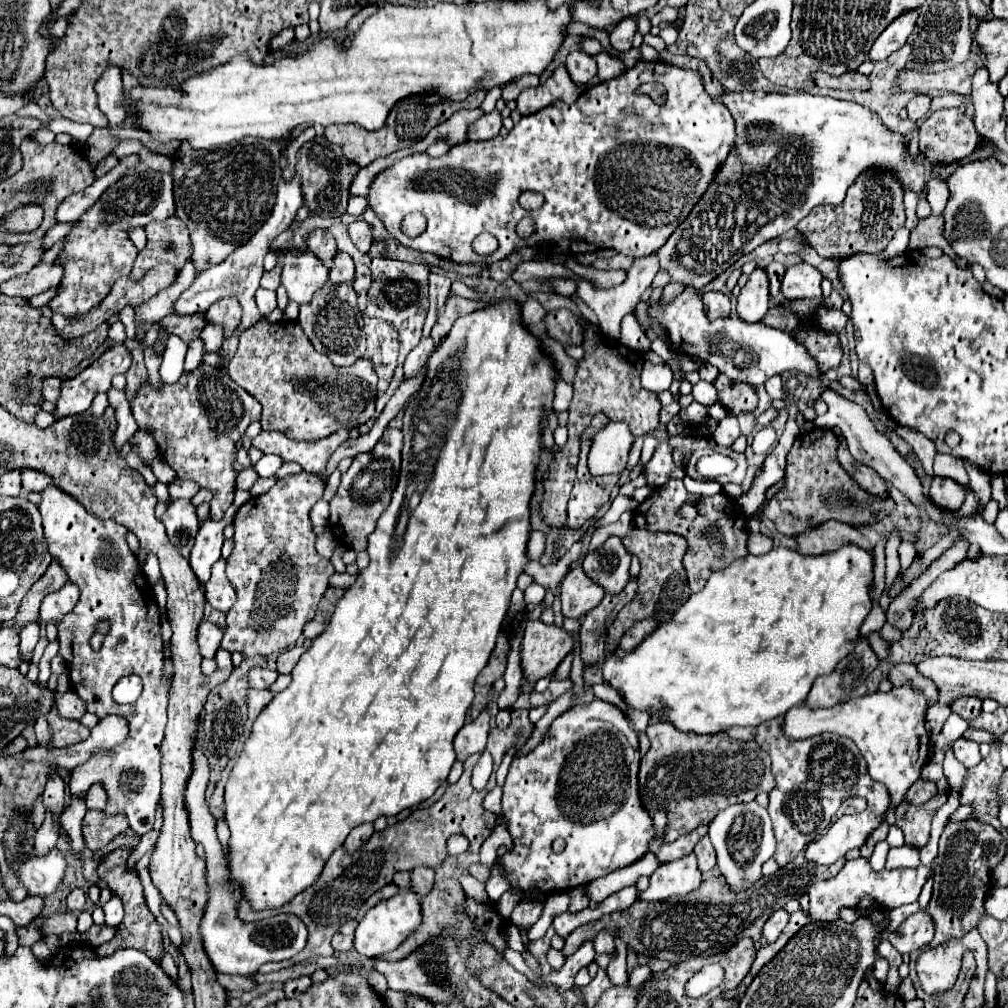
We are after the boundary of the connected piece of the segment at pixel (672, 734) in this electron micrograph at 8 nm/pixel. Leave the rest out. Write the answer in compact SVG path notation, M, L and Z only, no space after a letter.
M649 724L647 736L651 742L649 752L641 758L641 770L639 770L639 794L643 806L649 810L649 814L655 814L659 808L667 810L667 834L665 840L671 842L691 830L695 830L701 824L709 824L715 814L731 804L751 802L759 792L771 792L775 786L773 774L771 774L771 758L767 752L763 752L757 742L743 742L733 740L725 732L723 734L683 734L675 730L671 724Z

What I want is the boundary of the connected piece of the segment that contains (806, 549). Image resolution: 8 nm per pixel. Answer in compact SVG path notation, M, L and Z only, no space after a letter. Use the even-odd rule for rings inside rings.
M827 522L827 526L821 526L819 530L807 530L807 534L797 538L797 552L803 556L821 556L835 552L845 544L855 544L873 552L869 540L859 530L843 522Z

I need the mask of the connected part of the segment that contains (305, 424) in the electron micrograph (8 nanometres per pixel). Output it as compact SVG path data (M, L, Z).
M263 320L259 322L259 326L245 330L235 356L227 366L227 374L263 406L263 414L259 420L261 430L277 430L293 440L321 440L333 434L335 430L351 430L355 426L361 426L369 422L375 414L377 374L371 362L359 358L351 366L335 366L325 354L319 354L313 348L299 322L293 320L281 320L277 324L269 324L267 320Z

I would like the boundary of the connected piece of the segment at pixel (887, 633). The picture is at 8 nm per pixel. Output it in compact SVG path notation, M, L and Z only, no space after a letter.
M888 622L884 624L880 632L881 637L890 643L899 641L902 638L902 635L905 633L905 631L899 631Z

